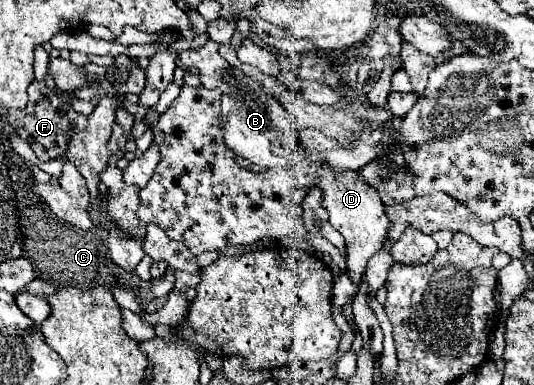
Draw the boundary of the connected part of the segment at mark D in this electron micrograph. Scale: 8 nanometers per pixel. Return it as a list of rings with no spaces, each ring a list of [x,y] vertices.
[[[321,161],[319,189],[323,191],[321,203],[329,211],[329,223],[333,225],[333,229],[337,229],[343,235],[345,245],[347,245],[347,273],[349,273],[351,281],[357,283],[365,275],[365,265],[367,265],[369,257],[373,257],[373,253],[383,249],[385,233],[389,233],[391,221],[385,215],[385,207],[381,203],[377,189],[369,187],[361,179],[359,171],[351,171],[351,169],[333,171],[333,167],[329,167],[329,165],[325,165],[325,161]]]

